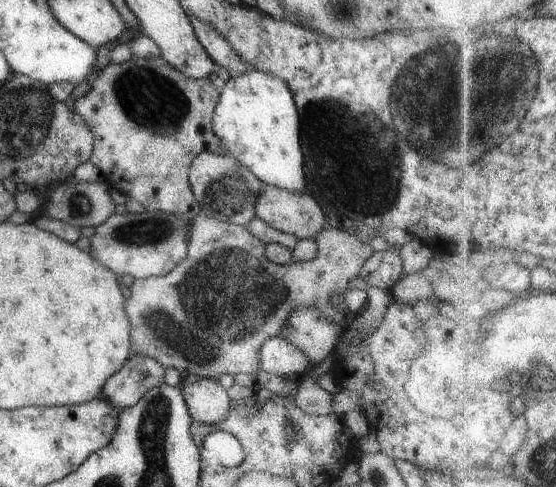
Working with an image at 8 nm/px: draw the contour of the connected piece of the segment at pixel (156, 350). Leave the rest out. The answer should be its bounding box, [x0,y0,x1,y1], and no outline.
[123,214,374,380]

